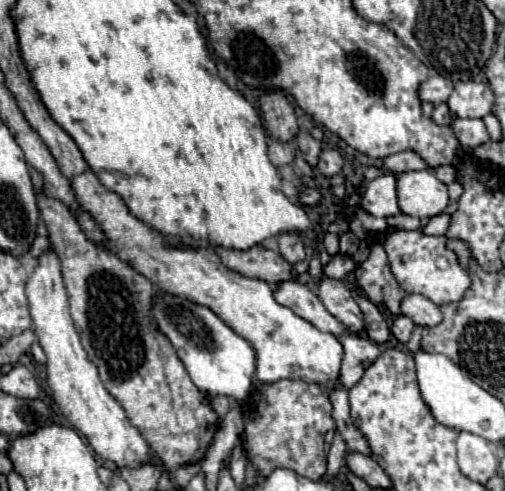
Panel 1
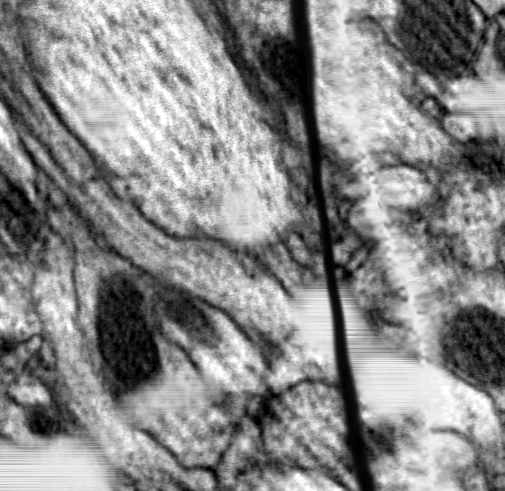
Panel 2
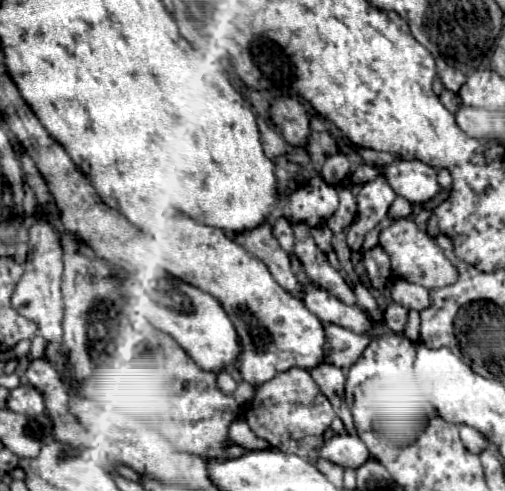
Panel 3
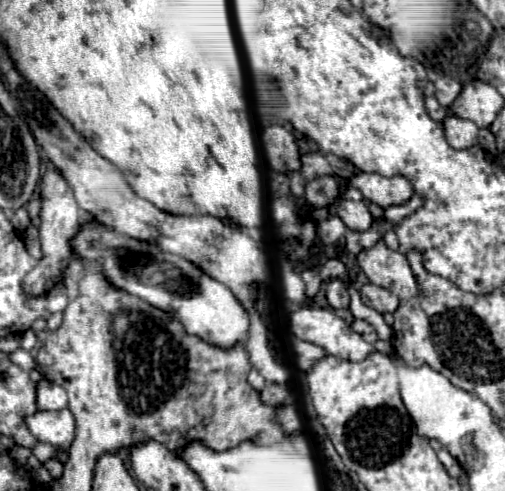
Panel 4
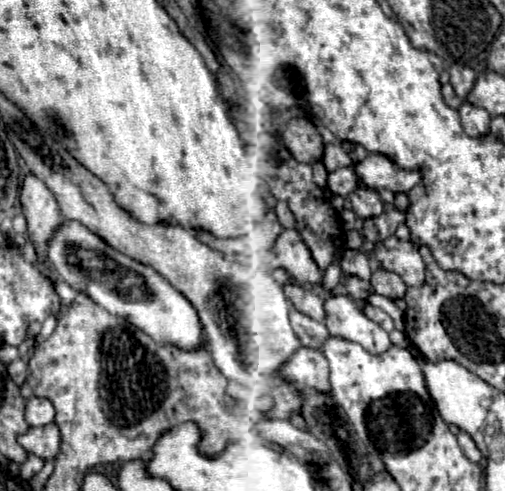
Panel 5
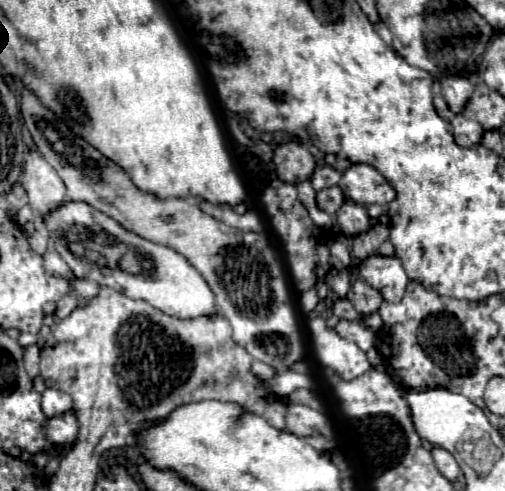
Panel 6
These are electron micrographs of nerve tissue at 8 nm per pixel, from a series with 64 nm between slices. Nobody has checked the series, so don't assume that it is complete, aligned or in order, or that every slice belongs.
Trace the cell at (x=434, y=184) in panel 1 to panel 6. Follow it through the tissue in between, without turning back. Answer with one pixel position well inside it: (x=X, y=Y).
(x=365, y=186)

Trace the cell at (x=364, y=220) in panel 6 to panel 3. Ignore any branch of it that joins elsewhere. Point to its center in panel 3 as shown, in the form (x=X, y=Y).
(x=374, y=200)

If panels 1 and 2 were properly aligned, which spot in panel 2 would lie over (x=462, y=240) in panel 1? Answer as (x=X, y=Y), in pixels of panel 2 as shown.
(x=456, y=234)

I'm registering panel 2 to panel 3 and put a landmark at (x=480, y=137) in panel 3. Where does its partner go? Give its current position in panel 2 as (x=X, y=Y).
(x=467, y=141)

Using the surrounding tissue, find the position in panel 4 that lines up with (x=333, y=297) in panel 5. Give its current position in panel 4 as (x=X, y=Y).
(x=310, y=310)

